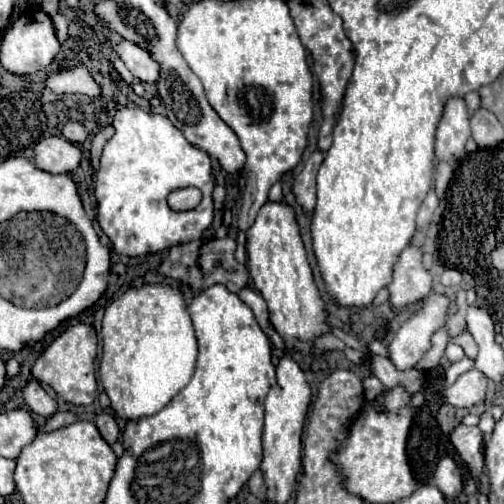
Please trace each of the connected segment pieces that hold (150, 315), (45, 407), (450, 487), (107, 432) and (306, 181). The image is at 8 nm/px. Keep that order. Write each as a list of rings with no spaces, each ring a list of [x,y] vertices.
[[[153,284],[127,290],[103,318],[103,356],[99,380],[111,400],[113,412],[123,420],[145,418],[159,412],[193,376],[197,340],[181,292]]]
[[[31,380],[27,384],[27,388],[23,390],[23,396],[27,406],[43,418],[51,418],[57,412],[57,400],[37,380]]]
[[[441,458],[433,476],[433,484],[443,492],[447,500],[455,500],[463,492],[463,476],[453,458]]]
[[[99,414],[97,420],[95,420],[95,424],[97,424],[99,434],[103,436],[103,440],[105,440],[109,446],[113,446],[113,444],[117,442],[117,438],[119,438],[119,426],[117,426],[115,418],[109,416],[109,414]]]
[[[315,150],[309,156],[309,160],[305,162],[303,170],[295,176],[295,182],[293,182],[295,200],[301,204],[301,208],[307,216],[311,216],[315,210],[315,192],[317,192],[315,178],[317,178],[317,170],[321,164],[323,164],[323,154],[319,150]]]

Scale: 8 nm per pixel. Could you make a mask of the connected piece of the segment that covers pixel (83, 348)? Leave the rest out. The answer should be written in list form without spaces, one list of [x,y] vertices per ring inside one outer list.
[[[75,324],[67,328],[49,348],[37,358],[31,374],[45,386],[51,386],[65,402],[75,406],[87,406],[97,396],[95,378],[95,356],[97,356],[97,332],[89,324]]]

